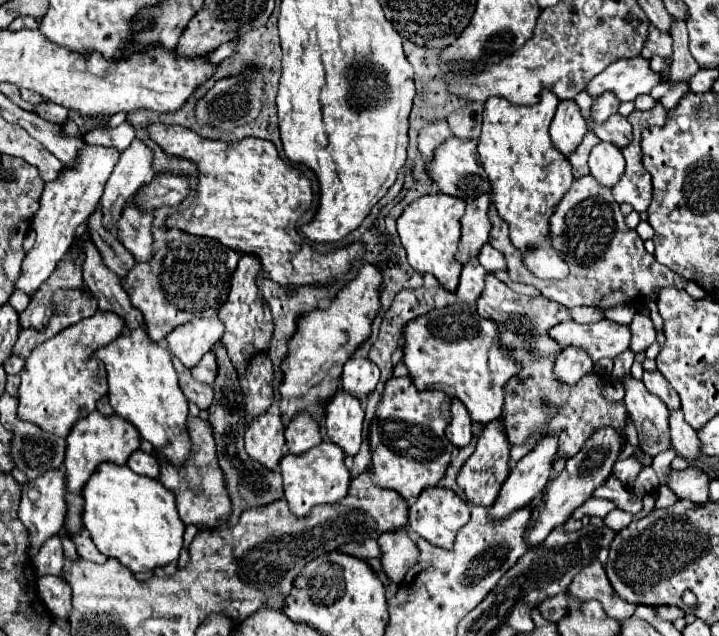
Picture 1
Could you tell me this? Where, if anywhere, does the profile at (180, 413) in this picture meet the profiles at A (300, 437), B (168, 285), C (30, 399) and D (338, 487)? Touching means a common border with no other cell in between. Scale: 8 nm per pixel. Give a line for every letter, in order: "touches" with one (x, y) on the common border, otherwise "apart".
A: apart
B: touches (153, 340)
C: touches (104, 363)
D: apart

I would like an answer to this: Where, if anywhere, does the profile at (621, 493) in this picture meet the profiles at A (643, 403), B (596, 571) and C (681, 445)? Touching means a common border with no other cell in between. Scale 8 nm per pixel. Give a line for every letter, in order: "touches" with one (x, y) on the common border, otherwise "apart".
A: apart
B: apart
C: apart

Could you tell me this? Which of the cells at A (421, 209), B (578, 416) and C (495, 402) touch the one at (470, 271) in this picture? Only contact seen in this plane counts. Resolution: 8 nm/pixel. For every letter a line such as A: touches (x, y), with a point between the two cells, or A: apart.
A: touches (458, 279)
B: touches (482, 289)
C: touches (465, 302)

